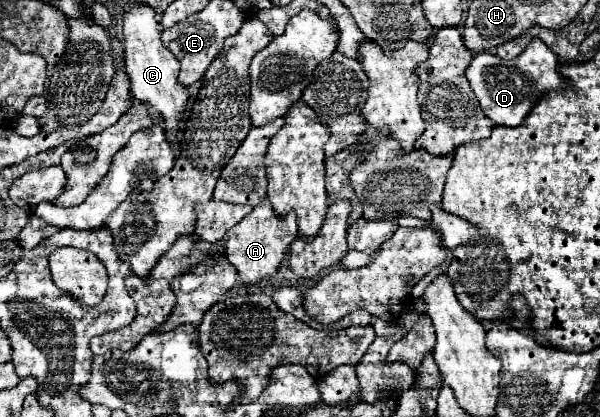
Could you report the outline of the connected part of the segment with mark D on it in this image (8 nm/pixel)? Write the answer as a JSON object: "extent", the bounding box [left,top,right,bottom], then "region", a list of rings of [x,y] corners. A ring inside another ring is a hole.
{"extent":[466,38,568,126],"region":[[[538,38],[530,40],[526,50],[512,60],[502,60],[496,54],[480,52],[466,68],[466,78],[480,102],[482,112],[500,126],[518,126],[534,108],[546,90],[564,90],[568,82],[558,74],[558,56]]]}

